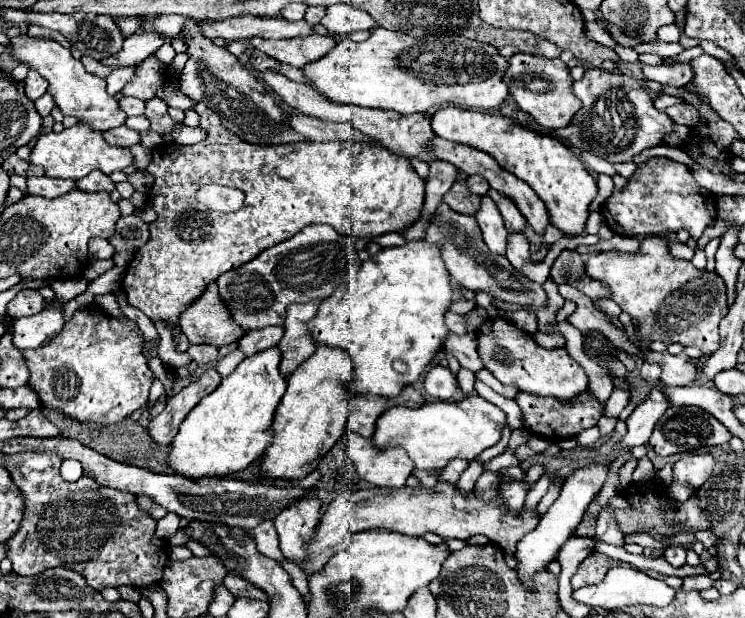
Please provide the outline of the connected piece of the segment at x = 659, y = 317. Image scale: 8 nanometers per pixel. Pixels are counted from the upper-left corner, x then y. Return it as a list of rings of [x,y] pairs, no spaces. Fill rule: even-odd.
[[[646,236],[640,244],[640,252],[600,252],[592,254],[584,266],[586,276],[600,280],[608,286],[610,298],[622,308],[622,312],[630,314],[634,320],[638,320],[638,334],[652,342],[660,340],[664,344],[680,342],[682,346],[696,346],[702,350],[704,356],[710,356],[718,350],[720,346],[720,336],[718,336],[718,324],[720,320],[728,314],[726,306],[726,296],[724,296],[724,282],[712,272],[708,274],[706,270],[698,270],[692,266],[688,260],[678,260],[668,252],[666,240],[662,236]]]

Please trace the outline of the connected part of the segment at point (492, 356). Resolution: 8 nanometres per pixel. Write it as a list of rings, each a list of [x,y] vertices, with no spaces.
[[[488,318],[478,328],[478,354],[484,366],[506,386],[514,386],[520,392],[536,396],[552,396],[560,402],[570,402],[588,390],[586,372],[568,356],[566,348],[546,350],[534,342],[534,338],[510,324],[504,318]]]

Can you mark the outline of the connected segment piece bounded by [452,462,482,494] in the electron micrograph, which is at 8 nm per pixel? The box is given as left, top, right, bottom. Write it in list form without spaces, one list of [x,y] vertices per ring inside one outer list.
[[[470,462],[470,466],[462,472],[460,480],[458,480],[458,482],[454,482],[452,486],[454,486],[456,490],[460,490],[462,494],[470,494],[480,474],[482,474],[482,464],[480,464],[480,462]]]

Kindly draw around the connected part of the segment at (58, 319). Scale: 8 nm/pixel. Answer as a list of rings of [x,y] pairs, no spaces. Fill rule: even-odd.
[[[62,306],[46,308],[34,316],[18,318],[12,326],[12,342],[18,350],[44,346],[60,332],[62,326],[64,326]]]

